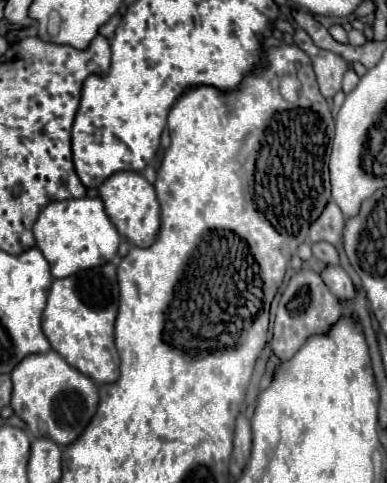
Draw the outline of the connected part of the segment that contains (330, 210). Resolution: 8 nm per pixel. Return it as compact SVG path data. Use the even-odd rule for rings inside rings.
M328 201L322 215L310 225L308 241L310 243L328 241L328 243L336 245L340 241L340 237L342 237L342 229L344 229L342 211L340 211L340 207L336 207L334 201Z

